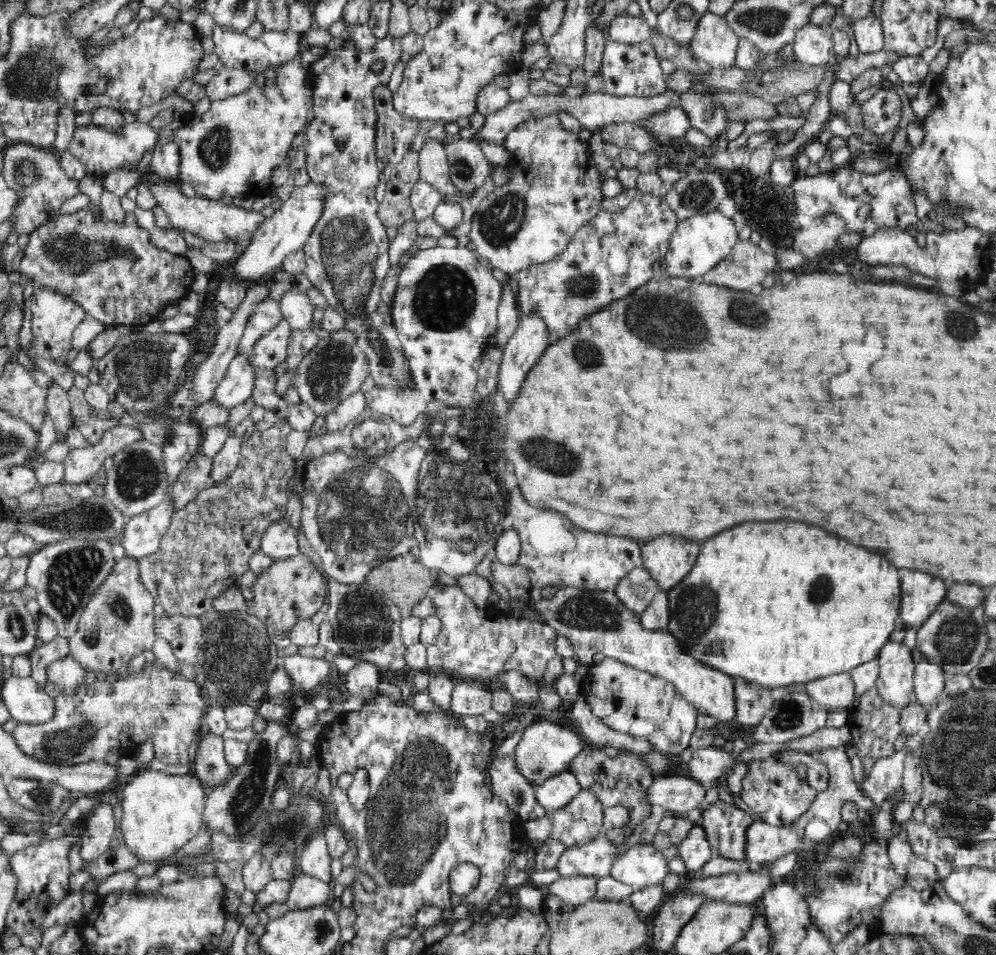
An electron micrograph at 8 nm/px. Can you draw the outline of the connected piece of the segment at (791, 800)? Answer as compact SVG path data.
M776 758L752 759L747 765L742 789L736 798L772 826L786 828L797 821L810 808L818 794L806 780L800 780L794 766L781 763Z

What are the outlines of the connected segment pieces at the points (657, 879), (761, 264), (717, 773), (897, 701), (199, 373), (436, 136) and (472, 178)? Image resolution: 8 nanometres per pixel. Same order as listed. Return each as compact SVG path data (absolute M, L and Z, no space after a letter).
M654 845L633 846L613 862L610 874L632 887L633 892L664 882L669 859Z
M738 241L730 254L716 268L701 278L703 282L728 287L735 291L750 291L766 274L780 271L776 252L768 244L754 245Z
M714 744L696 749L692 753L692 758L687 763L690 778L706 790L716 788L721 782L722 774L729 774L735 764L732 753L715 747Z
M888 641L880 649L878 659L879 674L874 688L880 698L900 710L914 703L912 650L904 643Z
M256 283L251 284L247 290L244 301L235 311L232 311L232 317L228 320L228 323L219 327L214 338L210 339L211 343L208 343L207 345L208 357L197 366L195 374L195 402L203 403L206 402L206 400L210 400L210 398L213 398L213 394L215 393L216 388L218 388L220 381L224 378L230 362L232 362L234 356L239 352L237 348L240 339L243 337L248 318L250 318L256 305L267 297L268 288Z
M388 84L377 85L373 91L374 108L376 109L376 120L375 124L375 136L374 142L376 147L377 159L381 160L385 165L396 166L404 159L404 156L408 152L420 152L421 148L430 140L436 140L442 142L442 132L446 132L446 125L448 122L445 121L445 126L442 128L443 120L436 120L433 129L431 130L431 136L424 133L424 128L409 128L408 121L410 119L400 114L393 105L394 93L390 91Z
M460 138L445 145L450 178L459 190L478 190L489 176L491 164L474 140Z

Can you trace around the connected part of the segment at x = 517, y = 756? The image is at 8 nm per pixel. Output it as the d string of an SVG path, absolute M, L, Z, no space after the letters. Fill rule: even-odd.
M538 721L521 730L520 740L514 748L514 767L533 788L542 786L546 780L570 768L572 759L586 746L583 738L572 729L551 721Z

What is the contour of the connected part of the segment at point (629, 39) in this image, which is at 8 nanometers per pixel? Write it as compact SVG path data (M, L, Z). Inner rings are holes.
M627 11L614 18L608 28L609 39L618 43L639 44L651 39L652 29L644 18L628 16Z

